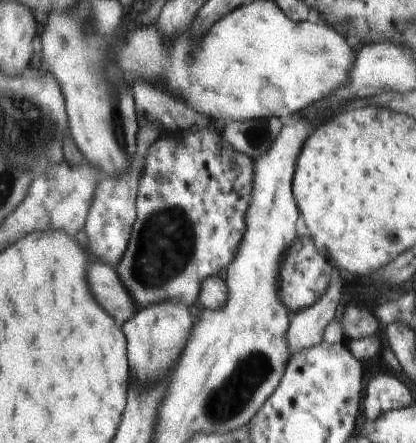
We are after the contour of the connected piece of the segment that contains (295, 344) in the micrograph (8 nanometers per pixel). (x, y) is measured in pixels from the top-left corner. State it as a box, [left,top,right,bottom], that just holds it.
[287,280,342,355]

